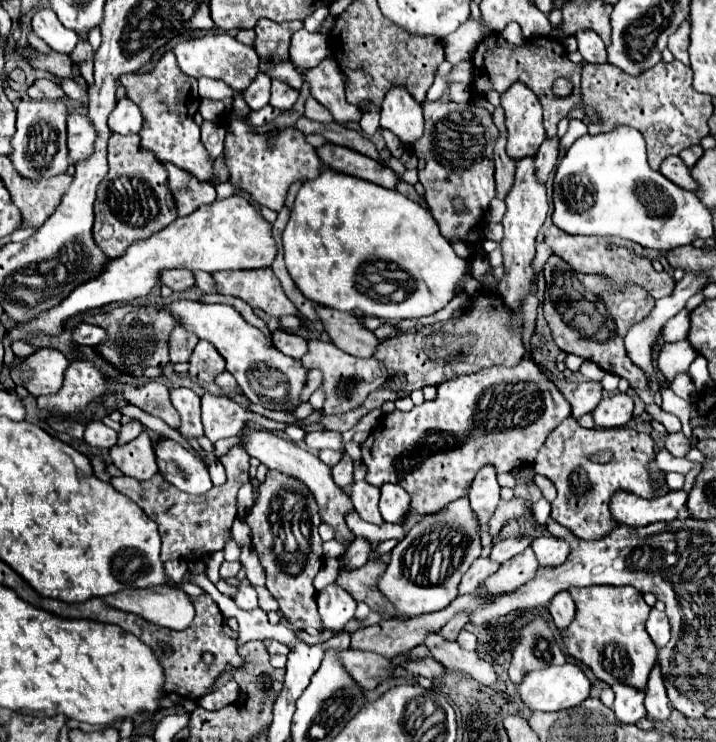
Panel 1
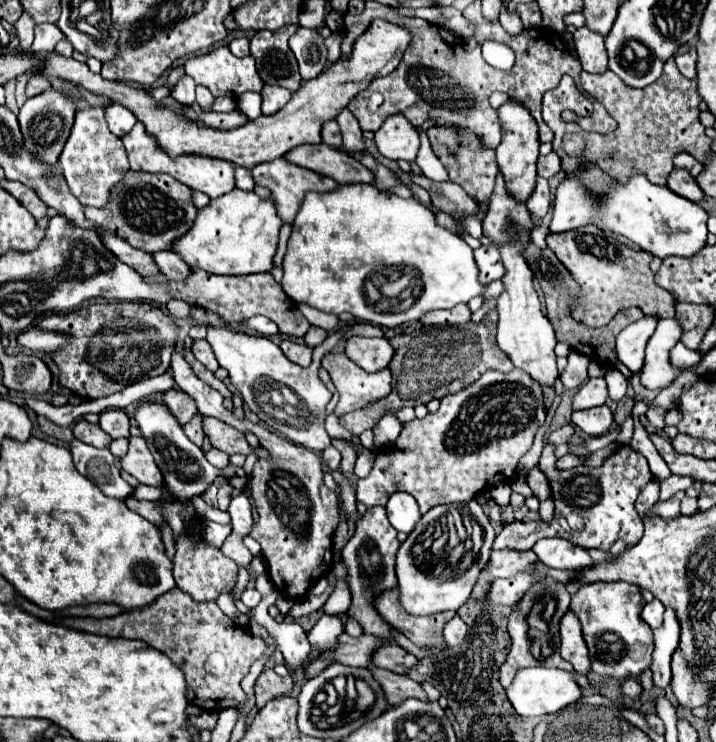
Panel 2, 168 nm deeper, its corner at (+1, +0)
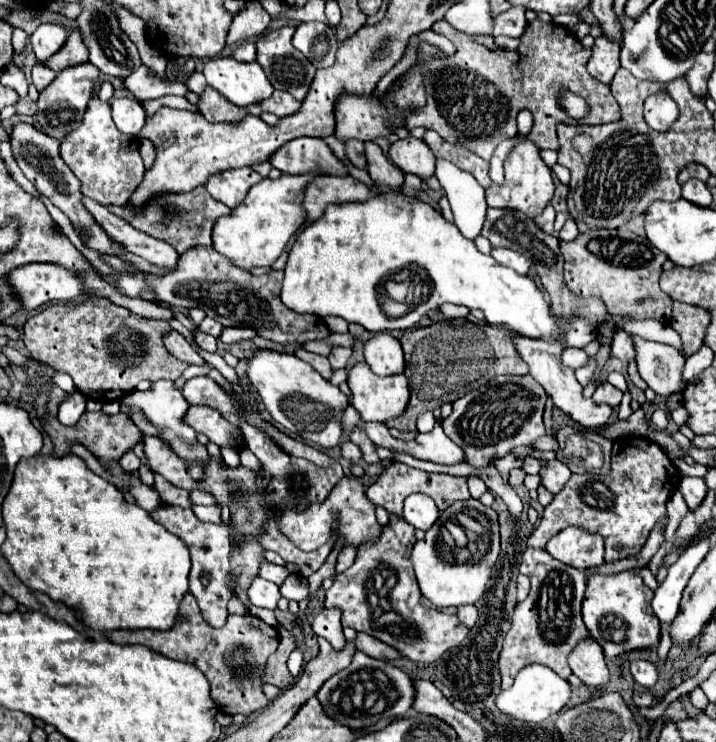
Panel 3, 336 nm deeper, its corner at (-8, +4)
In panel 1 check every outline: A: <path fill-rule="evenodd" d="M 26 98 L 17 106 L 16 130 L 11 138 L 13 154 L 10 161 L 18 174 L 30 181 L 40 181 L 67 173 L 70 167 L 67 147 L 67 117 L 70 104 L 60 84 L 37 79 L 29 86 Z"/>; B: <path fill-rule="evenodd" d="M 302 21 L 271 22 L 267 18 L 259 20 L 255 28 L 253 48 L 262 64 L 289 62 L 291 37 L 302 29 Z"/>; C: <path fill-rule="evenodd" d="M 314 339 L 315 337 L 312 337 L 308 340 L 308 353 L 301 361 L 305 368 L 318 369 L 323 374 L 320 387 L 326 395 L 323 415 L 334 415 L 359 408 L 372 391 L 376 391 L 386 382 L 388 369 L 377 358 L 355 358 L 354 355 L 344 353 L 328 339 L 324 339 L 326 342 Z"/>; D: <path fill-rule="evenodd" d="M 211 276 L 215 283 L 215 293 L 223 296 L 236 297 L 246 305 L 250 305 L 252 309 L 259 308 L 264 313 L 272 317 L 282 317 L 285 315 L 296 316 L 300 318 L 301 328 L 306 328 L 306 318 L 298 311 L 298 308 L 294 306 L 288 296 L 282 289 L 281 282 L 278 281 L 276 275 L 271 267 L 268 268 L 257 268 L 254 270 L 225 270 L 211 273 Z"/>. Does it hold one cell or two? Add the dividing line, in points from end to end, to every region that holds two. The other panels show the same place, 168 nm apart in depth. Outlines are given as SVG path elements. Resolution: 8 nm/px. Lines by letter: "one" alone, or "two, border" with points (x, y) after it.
A: two, border (28, 99), (55, 100), (62, 98), (65, 100)
B: one
C: one
D: one

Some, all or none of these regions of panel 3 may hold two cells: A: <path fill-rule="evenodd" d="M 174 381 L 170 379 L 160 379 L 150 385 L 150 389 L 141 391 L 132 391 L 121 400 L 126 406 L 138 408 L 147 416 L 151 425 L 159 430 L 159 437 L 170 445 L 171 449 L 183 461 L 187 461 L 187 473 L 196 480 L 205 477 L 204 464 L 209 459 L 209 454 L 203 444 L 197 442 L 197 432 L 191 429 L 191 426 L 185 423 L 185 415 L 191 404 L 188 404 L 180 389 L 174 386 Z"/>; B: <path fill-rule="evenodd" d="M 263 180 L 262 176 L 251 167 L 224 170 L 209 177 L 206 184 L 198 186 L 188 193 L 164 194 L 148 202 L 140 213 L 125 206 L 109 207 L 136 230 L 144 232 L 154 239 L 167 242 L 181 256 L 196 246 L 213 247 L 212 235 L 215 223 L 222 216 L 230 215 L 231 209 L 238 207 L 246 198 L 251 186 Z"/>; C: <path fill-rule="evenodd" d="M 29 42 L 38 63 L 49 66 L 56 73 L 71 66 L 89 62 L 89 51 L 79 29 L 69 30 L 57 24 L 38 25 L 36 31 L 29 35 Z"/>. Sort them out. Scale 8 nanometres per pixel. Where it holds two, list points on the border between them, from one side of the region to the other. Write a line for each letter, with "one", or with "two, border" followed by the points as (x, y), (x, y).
A: one
B: two, border (203, 185), (216, 200), (231, 208)
C: two, border (70, 30), (61, 48), (43, 63)

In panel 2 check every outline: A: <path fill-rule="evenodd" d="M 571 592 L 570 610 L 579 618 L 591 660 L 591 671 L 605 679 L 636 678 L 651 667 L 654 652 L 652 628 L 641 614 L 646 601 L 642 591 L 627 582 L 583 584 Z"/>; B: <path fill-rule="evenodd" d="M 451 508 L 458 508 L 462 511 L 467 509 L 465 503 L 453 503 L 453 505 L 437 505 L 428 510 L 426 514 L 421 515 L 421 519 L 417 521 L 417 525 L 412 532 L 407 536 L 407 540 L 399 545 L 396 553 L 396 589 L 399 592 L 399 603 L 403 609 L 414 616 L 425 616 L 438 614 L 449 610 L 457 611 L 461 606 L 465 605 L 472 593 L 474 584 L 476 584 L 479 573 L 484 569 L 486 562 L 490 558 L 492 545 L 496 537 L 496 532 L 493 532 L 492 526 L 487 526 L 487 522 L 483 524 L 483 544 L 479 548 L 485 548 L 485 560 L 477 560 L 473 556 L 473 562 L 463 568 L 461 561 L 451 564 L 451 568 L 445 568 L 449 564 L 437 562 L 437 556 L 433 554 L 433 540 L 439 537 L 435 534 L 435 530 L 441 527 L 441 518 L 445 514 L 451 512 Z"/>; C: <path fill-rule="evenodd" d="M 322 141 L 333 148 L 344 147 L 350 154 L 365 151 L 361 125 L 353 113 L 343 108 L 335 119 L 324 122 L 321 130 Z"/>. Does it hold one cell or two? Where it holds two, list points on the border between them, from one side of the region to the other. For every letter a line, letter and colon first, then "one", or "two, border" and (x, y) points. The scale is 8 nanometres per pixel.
A: one
B: one
C: two, border (335, 119), (339, 127), (342, 146)

